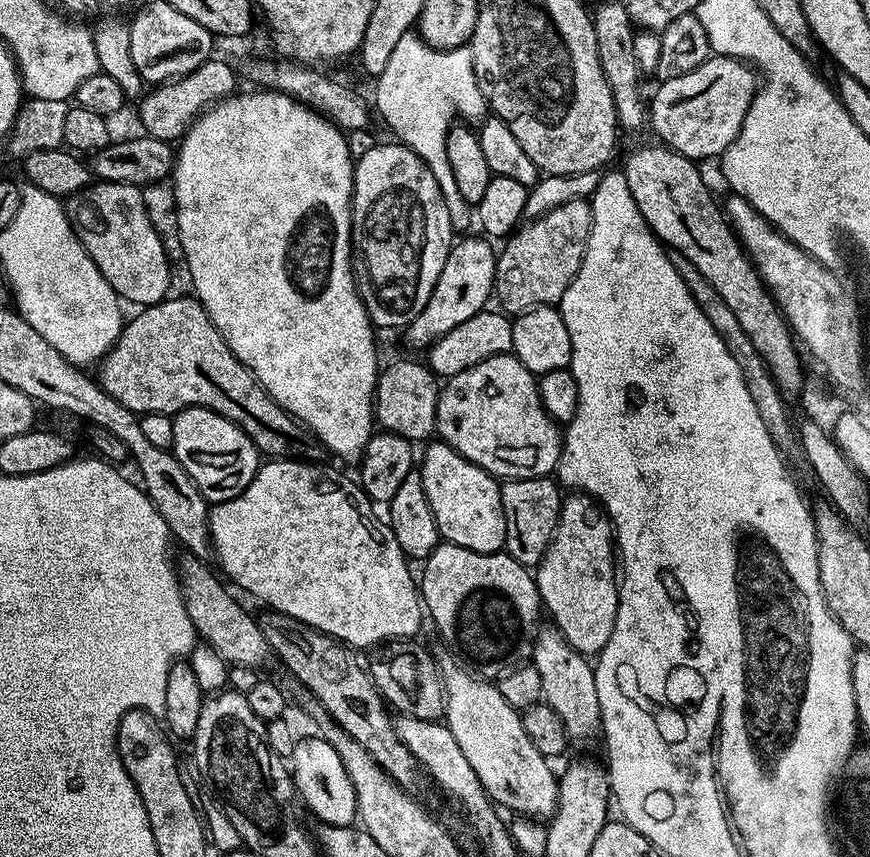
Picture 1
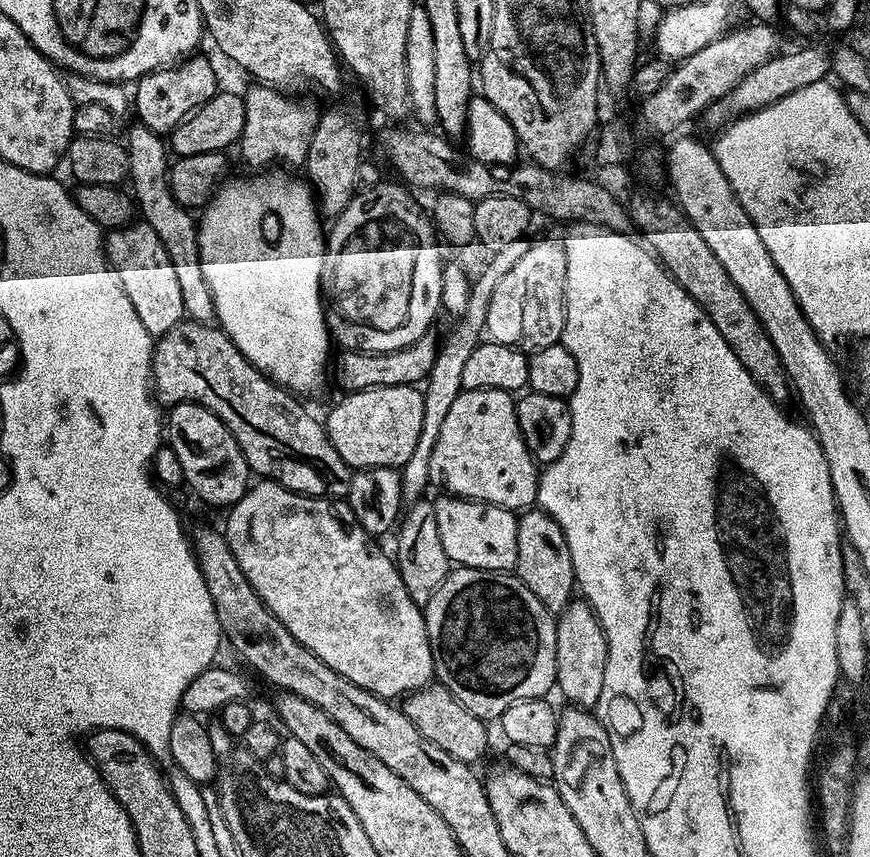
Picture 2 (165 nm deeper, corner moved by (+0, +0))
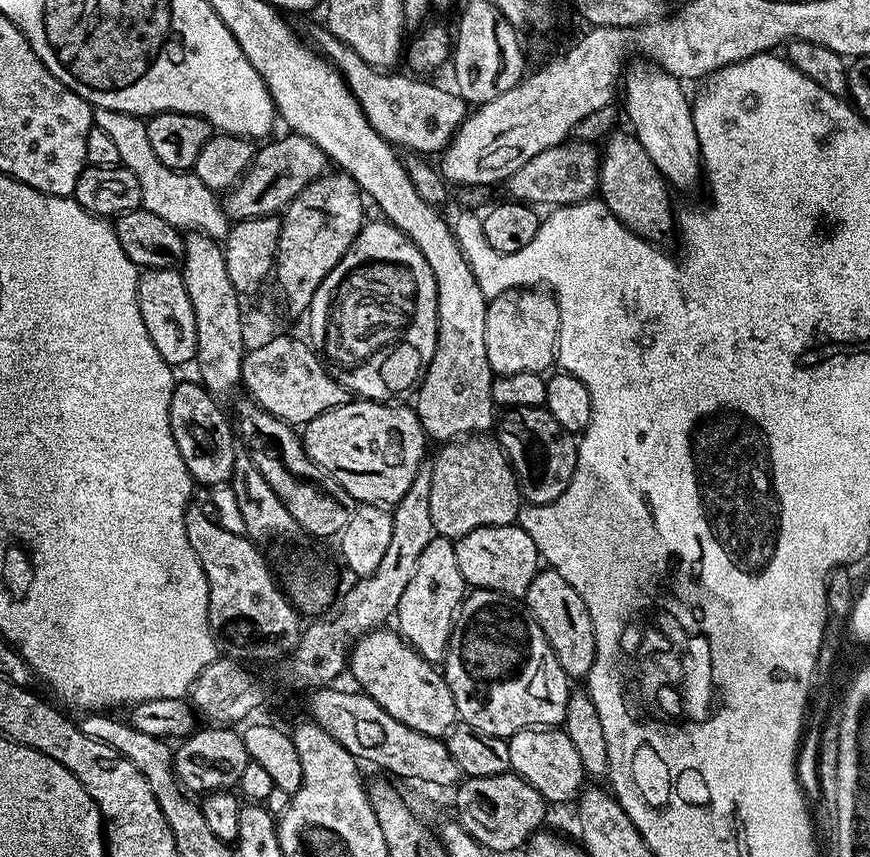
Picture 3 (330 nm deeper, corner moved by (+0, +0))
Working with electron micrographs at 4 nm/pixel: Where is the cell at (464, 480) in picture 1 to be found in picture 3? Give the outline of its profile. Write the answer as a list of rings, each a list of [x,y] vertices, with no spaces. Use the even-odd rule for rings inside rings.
[[[519,523],[470,530],[470,534],[460,537],[455,545],[458,570],[462,570],[465,585],[494,590],[509,598],[524,597],[542,564],[534,538],[530,538]]]

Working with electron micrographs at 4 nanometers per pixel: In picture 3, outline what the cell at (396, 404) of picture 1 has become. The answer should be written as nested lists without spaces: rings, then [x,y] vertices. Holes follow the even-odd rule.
[[[352,398],[303,425],[306,454],[331,479],[338,481],[353,501],[381,506],[397,504],[410,489],[420,465],[425,463],[426,437],[416,409],[396,403],[400,402]]]

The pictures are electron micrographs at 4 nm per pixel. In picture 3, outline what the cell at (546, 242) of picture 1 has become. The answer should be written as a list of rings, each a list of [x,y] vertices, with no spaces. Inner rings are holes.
[[[543,287],[509,288],[488,300],[486,358],[496,376],[523,372],[547,373],[556,359],[556,339],[559,333],[560,311],[556,297]]]

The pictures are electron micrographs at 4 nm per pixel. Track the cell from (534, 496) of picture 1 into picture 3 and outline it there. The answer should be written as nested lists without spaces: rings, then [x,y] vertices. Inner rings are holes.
[[[548,566],[537,571],[522,600],[528,615],[538,622],[542,634],[546,634],[546,642],[550,642],[564,673],[570,678],[587,677],[596,661],[596,635],[590,610],[586,610],[582,594],[578,594],[578,590],[574,590],[574,586],[570,586],[562,574]]]

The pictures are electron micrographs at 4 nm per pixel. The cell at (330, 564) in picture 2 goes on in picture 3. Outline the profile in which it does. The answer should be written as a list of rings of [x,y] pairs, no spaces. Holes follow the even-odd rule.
[[[373,630],[355,641],[350,651],[350,674],[357,680],[359,691],[374,698],[390,718],[398,718],[402,726],[427,736],[443,737],[453,731],[458,717],[454,694],[444,680],[443,671],[421,658],[404,641],[399,631]]]

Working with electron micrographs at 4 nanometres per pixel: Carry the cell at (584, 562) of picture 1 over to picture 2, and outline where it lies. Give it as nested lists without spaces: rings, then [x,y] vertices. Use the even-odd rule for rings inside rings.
[[[573,599],[559,613],[556,620],[556,683],[562,695],[568,699],[569,705],[595,709],[602,694],[602,678],[606,678],[606,658],[608,657],[608,643],[606,634],[592,613],[592,607],[583,599]]]

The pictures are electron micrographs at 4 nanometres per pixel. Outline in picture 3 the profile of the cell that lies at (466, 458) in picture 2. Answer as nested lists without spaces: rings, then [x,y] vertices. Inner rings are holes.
[[[473,434],[445,443],[441,448],[444,449],[437,454],[436,460],[431,461],[433,478],[430,489],[430,521],[433,522],[435,535],[455,542],[470,534],[470,530],[517,523],[522,507],[520,484],[516,481],[508,455],[500,449],[499,440],[488,434]]]

